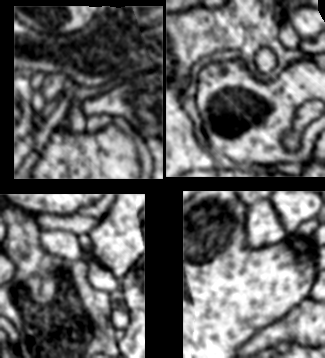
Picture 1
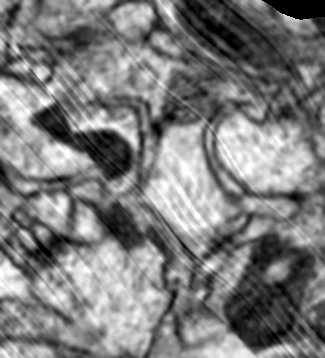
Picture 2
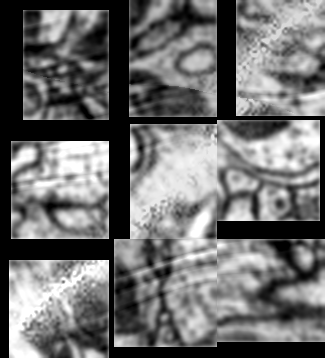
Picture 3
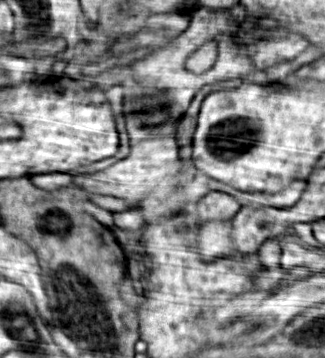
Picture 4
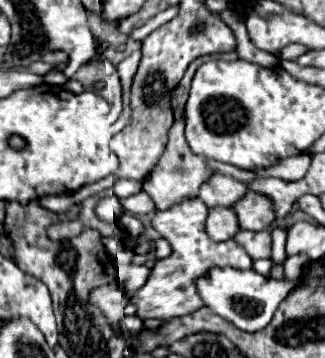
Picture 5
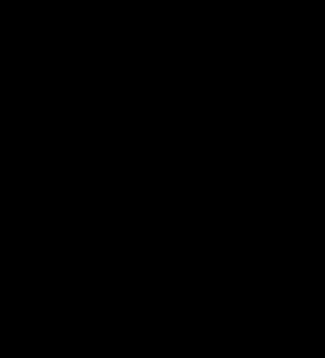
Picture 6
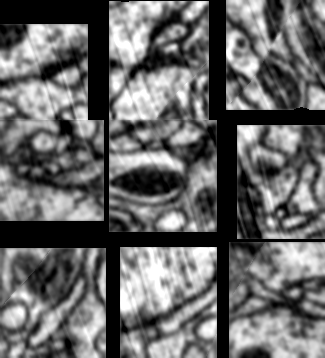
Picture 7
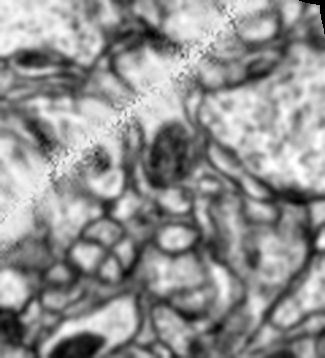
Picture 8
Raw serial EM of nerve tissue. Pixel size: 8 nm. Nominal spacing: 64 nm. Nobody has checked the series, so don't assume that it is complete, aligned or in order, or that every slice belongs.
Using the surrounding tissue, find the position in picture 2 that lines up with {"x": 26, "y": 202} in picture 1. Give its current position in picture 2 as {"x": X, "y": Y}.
{"x": 301, "y": 184}

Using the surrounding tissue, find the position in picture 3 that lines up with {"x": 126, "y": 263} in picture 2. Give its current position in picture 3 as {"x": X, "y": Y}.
{"x": 210, "y": 256}

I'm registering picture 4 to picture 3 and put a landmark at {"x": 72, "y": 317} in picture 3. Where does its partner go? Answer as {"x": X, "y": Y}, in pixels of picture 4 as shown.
{"x": 41, "y": 301}

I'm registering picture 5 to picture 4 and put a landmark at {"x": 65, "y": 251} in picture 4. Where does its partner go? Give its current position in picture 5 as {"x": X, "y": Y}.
{"x": 71, "y": 282}

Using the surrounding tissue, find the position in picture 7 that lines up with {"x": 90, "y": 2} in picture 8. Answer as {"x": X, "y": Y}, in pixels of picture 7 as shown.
{"x": 236, "y": 259}

